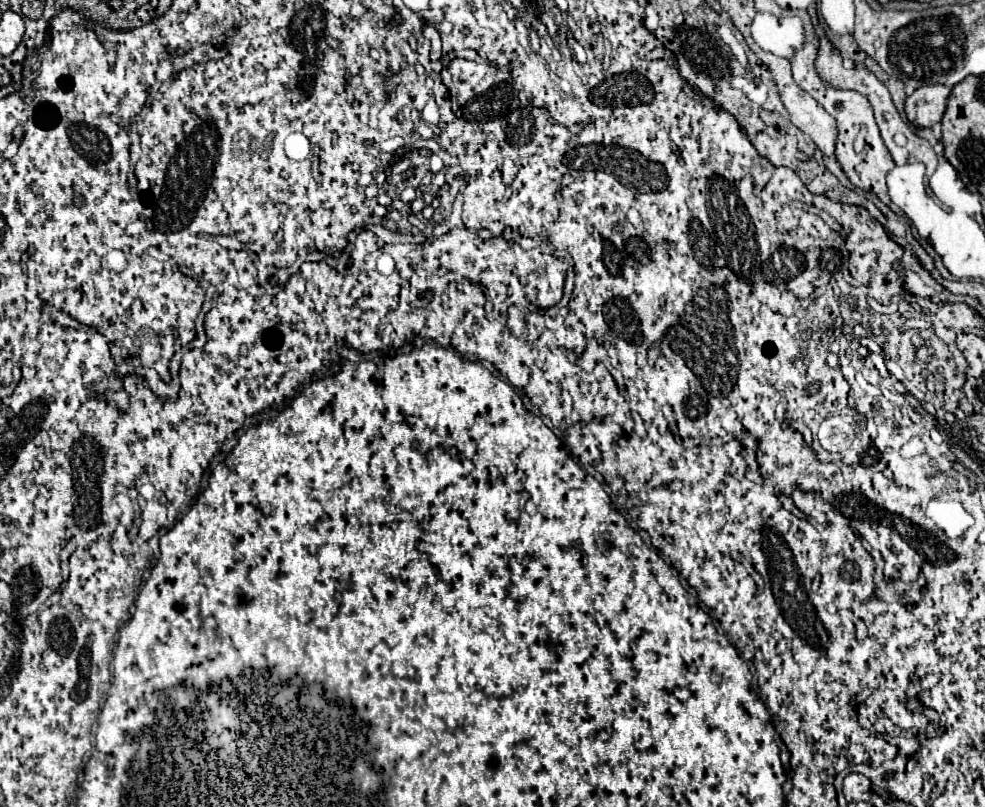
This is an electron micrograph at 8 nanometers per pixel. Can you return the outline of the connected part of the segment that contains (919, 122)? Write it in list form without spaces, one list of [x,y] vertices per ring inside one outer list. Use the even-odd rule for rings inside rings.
[[[930,84],[916,88],[906,98],[906,116],[916,126],[934,126],[946,112],[950,88],[944,84]]]

